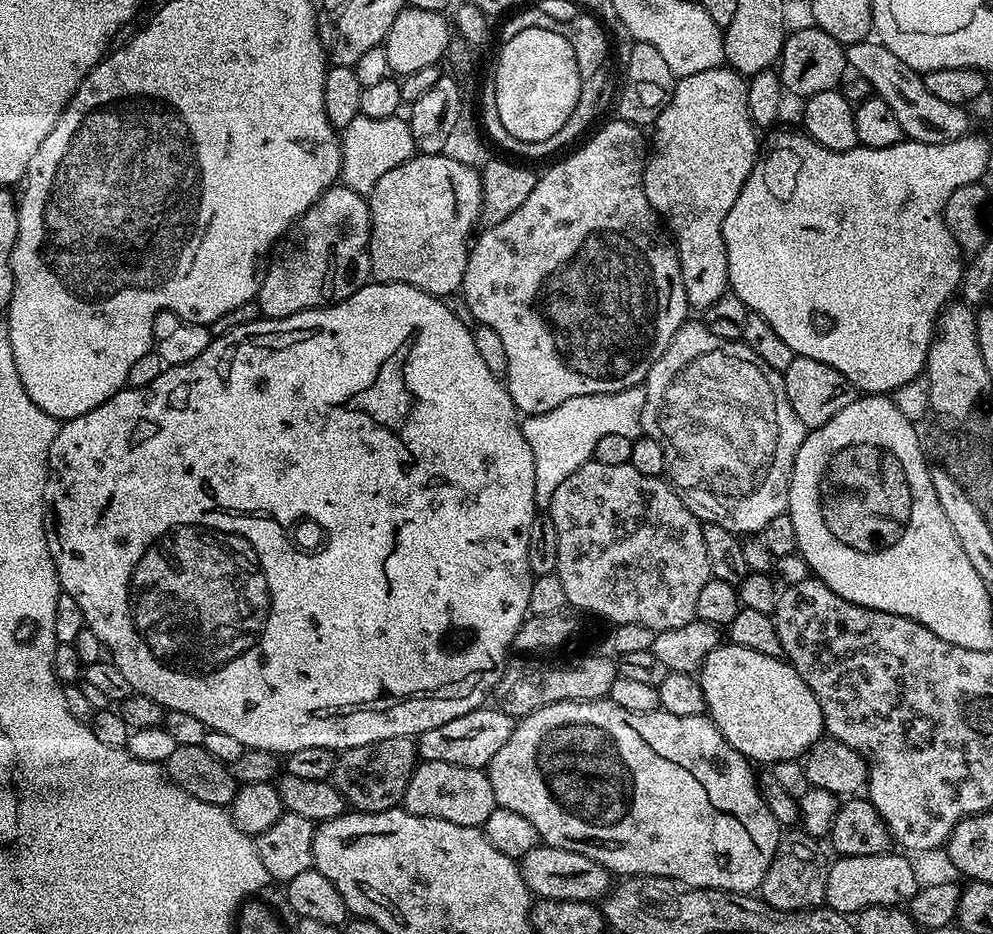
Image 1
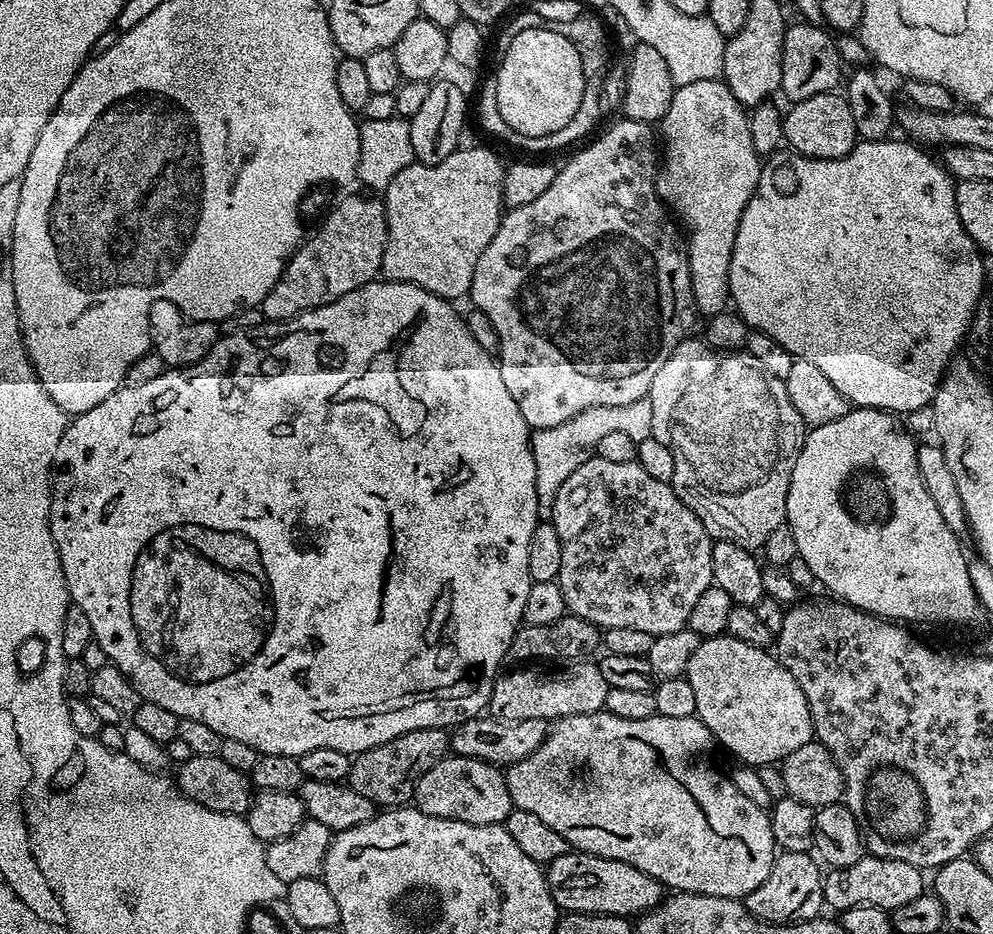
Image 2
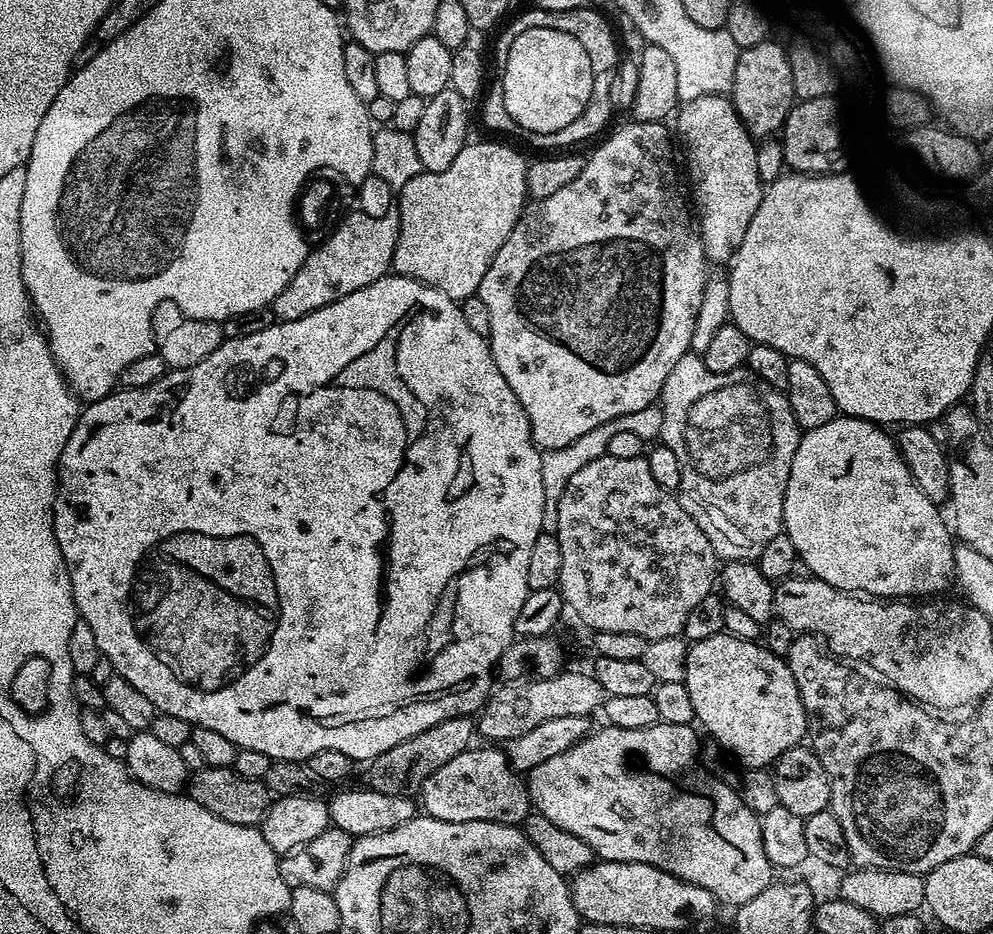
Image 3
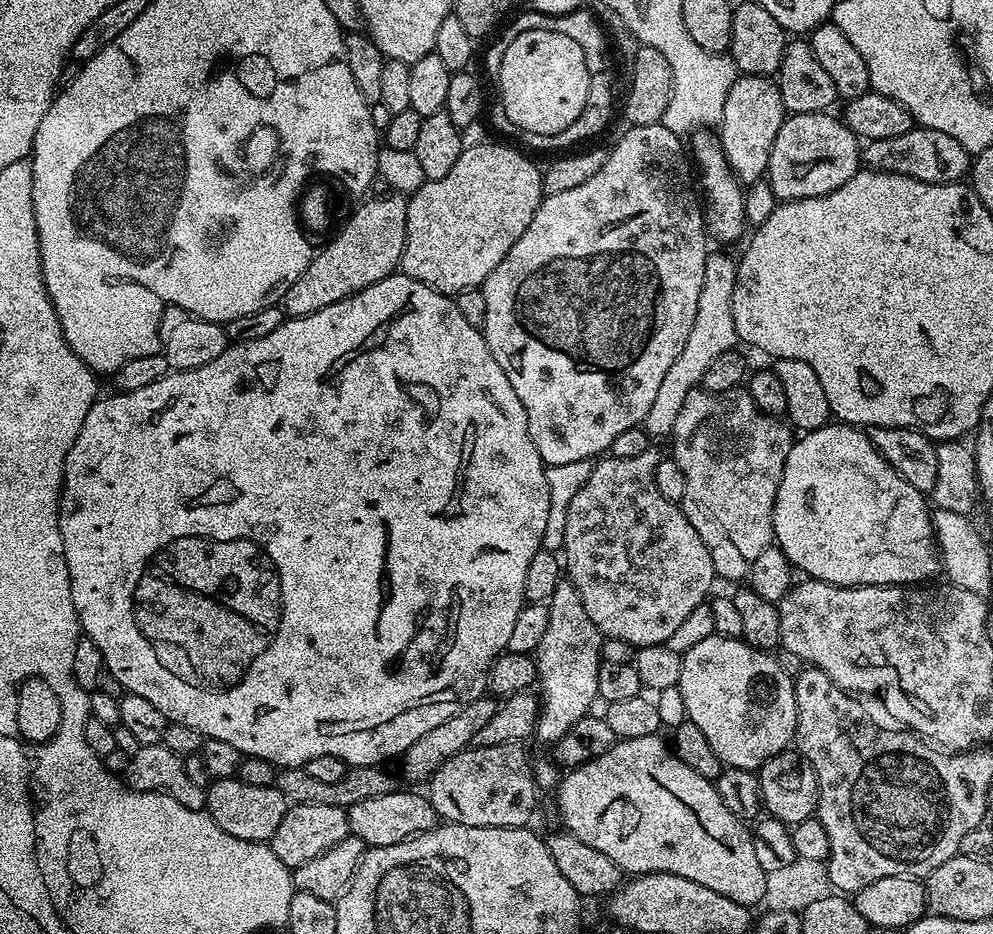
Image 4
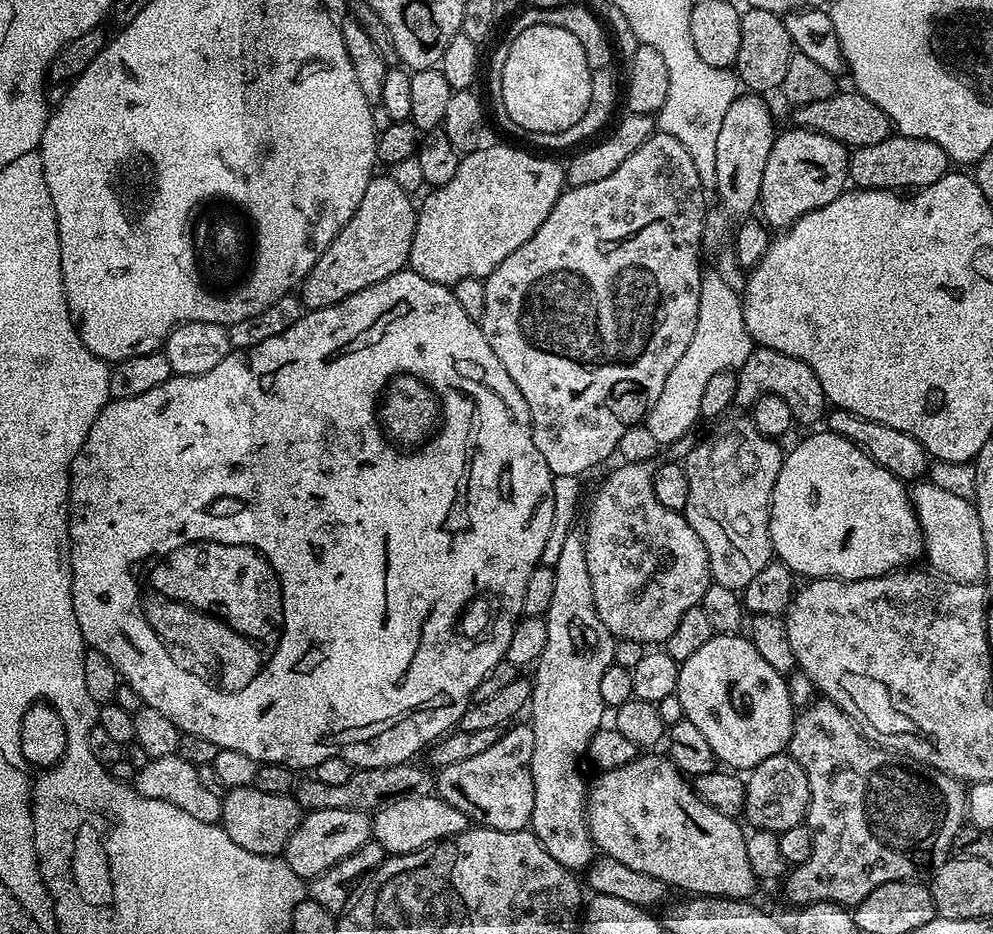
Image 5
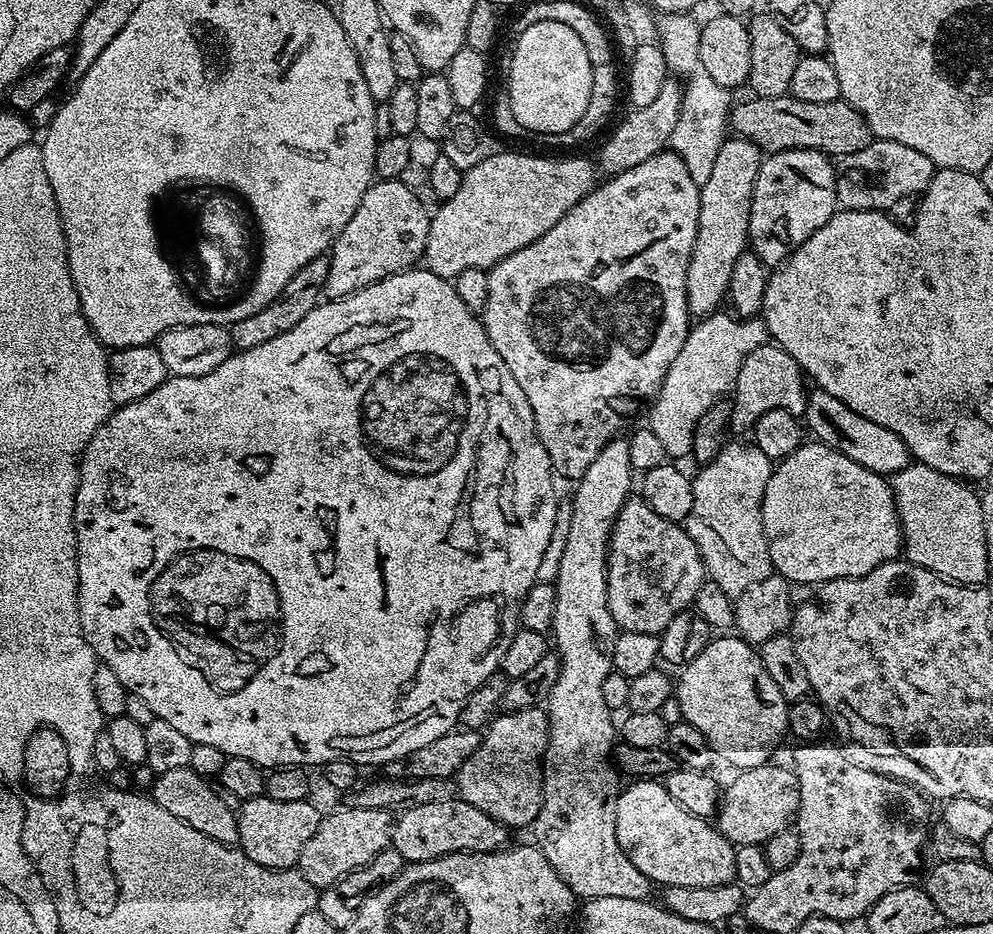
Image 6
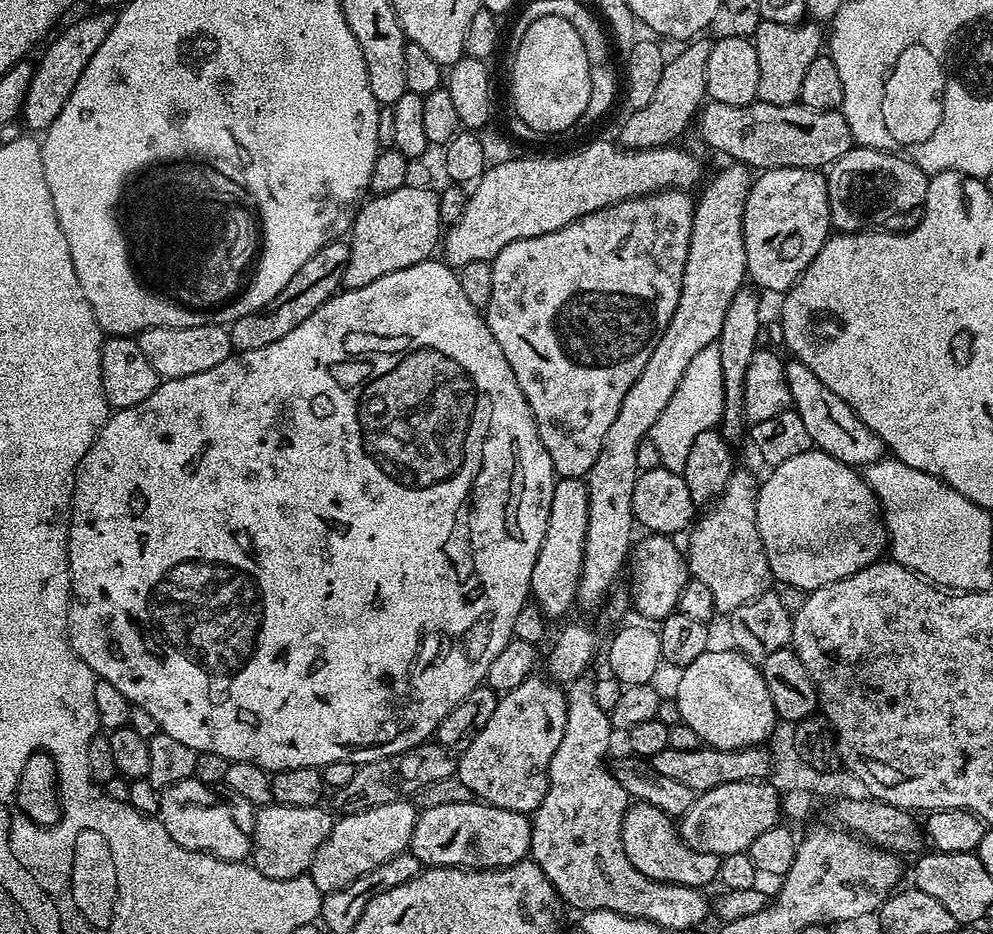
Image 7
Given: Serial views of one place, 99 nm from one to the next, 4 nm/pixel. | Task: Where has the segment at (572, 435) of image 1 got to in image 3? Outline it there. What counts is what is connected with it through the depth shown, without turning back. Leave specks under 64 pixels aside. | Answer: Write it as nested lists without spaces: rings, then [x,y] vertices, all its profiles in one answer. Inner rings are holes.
[[[654,403],[634,414],[626,414],[622,418],[611,420],[586,434],[582,434],[582,438],[570,442],[570,446],[545,451],[542,455],[542,486],[546,494],[546,502],[544,503],[545,529],[555,529],[558,502],[562,498],[562,490],[566,490],[566,482],[570,482],[570,478],[574,478],[574,474],[578,474],[578,470],[582,470],[582,466],[594,462],[594,458],[602,458],[606,455],[610,446],[610,438],[614,438],[614,434],[618,434],[622,430],[630,430],[630,434],[638,434],[638,438],[642,438],[646,442],[655,441],[662,430],[662,416],[661,405]]]

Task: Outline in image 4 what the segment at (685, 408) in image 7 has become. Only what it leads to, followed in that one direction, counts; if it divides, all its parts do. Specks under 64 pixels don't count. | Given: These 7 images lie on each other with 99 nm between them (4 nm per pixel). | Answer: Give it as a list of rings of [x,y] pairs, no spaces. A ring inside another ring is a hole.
[[[709,251],[703,274],[702,295],[698,297],[698,314],[694,318],[694,327],[690,329],[690,338],[686,338],[686,346],[682,346],[682,354],[666,370],[666,378],[658,386],[658,395],[646,414],[642,425],[649,437],[667,437],[672,431],[675,419],[684,409],[687,396],[703,381],[706,369],[721,354],[733,351],[737,347],[736,331],[734,330],[734,286],[736,285],[736,265],[724,252]]]

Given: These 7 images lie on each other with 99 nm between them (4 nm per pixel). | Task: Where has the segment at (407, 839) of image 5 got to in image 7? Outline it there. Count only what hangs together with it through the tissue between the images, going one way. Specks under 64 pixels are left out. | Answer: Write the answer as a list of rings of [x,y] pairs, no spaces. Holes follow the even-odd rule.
[[[483,802],[430,806],[417,815],[410,851],[430,868],[505,868],[532,851],[532,821],[523,812],[502,810]]]

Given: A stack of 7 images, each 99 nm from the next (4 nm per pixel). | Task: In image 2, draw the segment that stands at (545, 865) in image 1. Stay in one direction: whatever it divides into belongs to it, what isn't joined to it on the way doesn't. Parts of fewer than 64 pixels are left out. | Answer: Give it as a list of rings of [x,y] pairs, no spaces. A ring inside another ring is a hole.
[[[569,850],[562,854],[562,858],[554,858],[554,862],[546,865],[546,875],[556,907],[564,912],[636,918],[658,906],[666,895],[664,885],[650,878],[650,874],[642,874],[642,870],[626,862],[602,858],[589,852]]]

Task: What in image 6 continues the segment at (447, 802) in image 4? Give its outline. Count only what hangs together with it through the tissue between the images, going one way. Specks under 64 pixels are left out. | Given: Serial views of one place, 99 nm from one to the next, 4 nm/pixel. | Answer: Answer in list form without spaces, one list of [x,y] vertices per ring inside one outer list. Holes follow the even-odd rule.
[[[543,707],[497,715],[483,729],[480,745],[456,772],[456,796],[478,806],[509,829],[535,825],[544,793],[544,751],[548,749],[548,714]]]

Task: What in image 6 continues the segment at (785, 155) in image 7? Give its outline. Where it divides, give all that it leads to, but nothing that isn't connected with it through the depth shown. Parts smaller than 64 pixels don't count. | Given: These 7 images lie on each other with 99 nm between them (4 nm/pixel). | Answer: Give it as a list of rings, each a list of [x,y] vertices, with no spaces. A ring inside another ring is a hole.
[[[792,95],[778,98],[747,98],[735,105],[730,113],[730,128],[737,137],[747,138],[760,147],[761,153],[771,154],[805,148],[818,150],[832,158],[854,154],[874,138],[866,118],[843,98],[834,102],[802,102]]]

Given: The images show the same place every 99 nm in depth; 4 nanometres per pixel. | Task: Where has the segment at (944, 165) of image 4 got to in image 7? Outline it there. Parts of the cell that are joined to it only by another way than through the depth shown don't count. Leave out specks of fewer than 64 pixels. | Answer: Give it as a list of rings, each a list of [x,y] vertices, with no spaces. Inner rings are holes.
[[[854,146],[830,165],[826,179],[833,229],[836,232],[862,232],[866,228],[864,216],[868,220],[888,220],[915,208],[917,211],[926,198],[930,176],[905,156],[884,152],[881,148]]]

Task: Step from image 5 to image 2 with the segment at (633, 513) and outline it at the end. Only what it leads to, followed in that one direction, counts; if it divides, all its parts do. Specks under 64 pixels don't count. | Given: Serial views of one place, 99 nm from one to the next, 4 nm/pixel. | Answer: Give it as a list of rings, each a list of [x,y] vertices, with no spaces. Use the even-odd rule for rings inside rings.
[[[593,455],[591,460],[582,462],[578,466],[578,470],[574,470],[574,474],[570,474],[570,478],[566,478],[566,482],[562,482],[562,490],[558,490],[558,494],[554,498],[550,522],[558,530],[558,538],[562,542],[562,570],[558,583],[566,598],[568,612],[596,625],[601,630],[630,626],[630,630],[646,630],[646,634],[650,634],[652,637],[674,634],[688,626],[688,619],[693,607],[698,603],[699,596],[713,584],[712,567],[710,566],[713,537],[709,536],[707,530],[702,526],[702,522],[682,504],[671,484],[658,482],[658,478],[650,478],[650,474],[646,474],[646,470],[642,470],[642,466],[635,460],[606,462],[606,458]]]

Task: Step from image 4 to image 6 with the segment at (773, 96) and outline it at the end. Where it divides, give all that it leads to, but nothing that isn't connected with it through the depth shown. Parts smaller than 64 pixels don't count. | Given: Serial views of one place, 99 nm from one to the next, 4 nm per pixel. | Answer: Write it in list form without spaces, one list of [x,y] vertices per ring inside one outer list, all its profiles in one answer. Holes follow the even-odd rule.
[[[725,139],[722,150],[718,150],[718,159],[714,161],[710,182],[700,185],[698,234],[686,274],[688,311],[693,317],[710,316],[723,305],[720,303],[725,303],[734,262],[738,262],[738,254],[742,254],[749,247],[750,202],[761,159],[760,147],[752,140]]]

